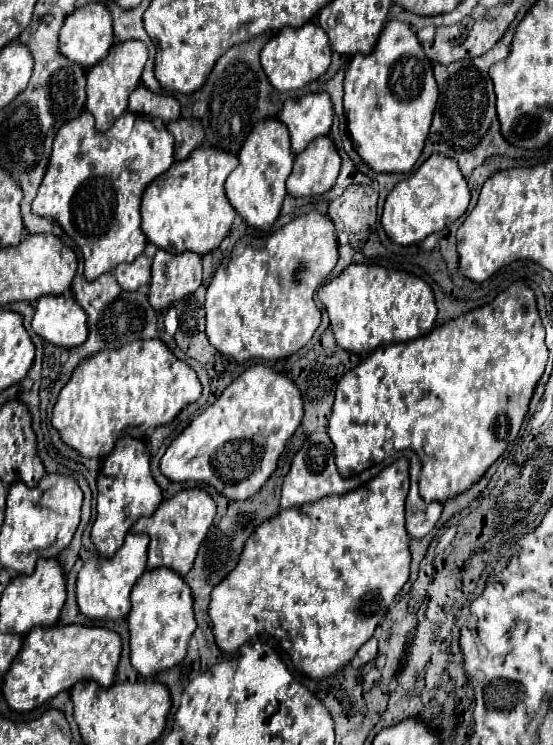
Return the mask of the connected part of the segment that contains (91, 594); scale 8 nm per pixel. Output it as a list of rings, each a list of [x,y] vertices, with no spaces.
[[[128,534],[124,544],[112,558],[94,556],[90,558],[76,580],[76,600],[78,608],[88,618],[104,618],[104,620],[120,620],[130,612],[130,590],[134,582],[146,570],[146,552],[150,538],[146,534]]]

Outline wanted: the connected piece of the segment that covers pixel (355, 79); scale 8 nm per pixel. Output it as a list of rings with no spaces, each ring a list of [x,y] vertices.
[[[390,20],[368,56],[354,56],[344,80],[344,110],[348,118],[348,132],[354,150],[376,172],[410,172],[418,162],[426,136],[430,132],[432,114],[438,100],[438,86],[432,74],[432,62],[426,58],[422,44],[406,22]]]

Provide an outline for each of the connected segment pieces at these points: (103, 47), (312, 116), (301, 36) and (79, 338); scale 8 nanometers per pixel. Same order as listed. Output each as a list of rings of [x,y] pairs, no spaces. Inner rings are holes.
[[[100,2],[86,4],[86,6],[74,10],[70,16],[66,16],[66,20],[60,28],[60,52],[74,64],[80,64],[82,68],[92,68],[100,60],[104,60],[108,56],[108,50],[112,44],[114,44],[112,18],[110,18],[110,12],[106,10],[106,6]]]
[[[326,92],[306,94],[300,98],[288,98],[278,118],[290,132],[292,152],[298,154],[314,138],[328,134],[334,118],[334,108]]]
[[[306,22],[300,28],[284,28],[280,34],[276,34],[264,46],[260,54],[260,62],[264,66],[264,72],[270,84],[284,92],[284,90],[302,88],[304,84],[310,84],[312,80],[320,78],[330,66],[330,56],[332,56],[332,50],[324,30],[314,22]]]
[[[72,294],[42,296],[36,302],[32,328],[46,342],[62,348],[80,346],[88,338],[86,312]]]

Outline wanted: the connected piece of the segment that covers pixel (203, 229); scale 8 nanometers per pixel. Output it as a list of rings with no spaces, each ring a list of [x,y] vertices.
[[[200,146],[186,160],[174,162],[168,172],[158,176],[144,190],[140,216],[142,216],[142,230],[144,230],[146,238],[152,244],[156,244],[156,248],[162,248],[170,254],[196,252],[196,254],[204,256],[204,254],[212,252],[214,248],[218,248],[220,242],[230,232],[230,226],[236,218],[236,210],[232,208],[232,204],[228,202],[228,198],[224,194],[224,182],[236,166],[238,166],[238,158],[234,154],[220,152],[220,148],[212,148],[212,146]]]

